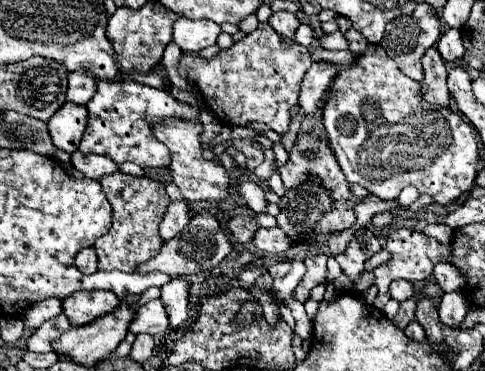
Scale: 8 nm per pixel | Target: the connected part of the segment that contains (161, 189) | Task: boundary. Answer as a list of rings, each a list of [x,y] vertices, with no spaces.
[[[113,172],[103,176],[101,188],[113,206],[113,226],[97,240],[93,246],[99,260],[99,270],[121,270],[135,272],[137,264],[151,260],[161,250],[161,238],[157,236],[159,222],[169,206],[169,196],[165,186],[147,176],[129,176],[123,172]]]

